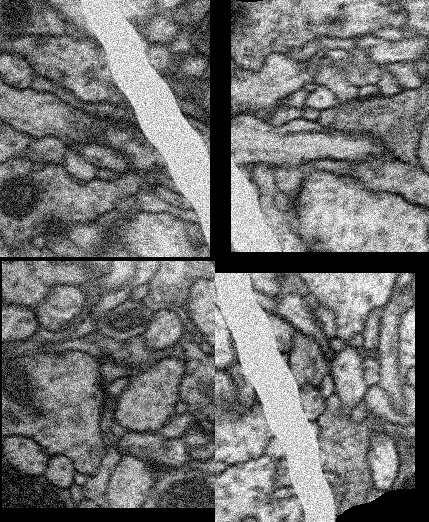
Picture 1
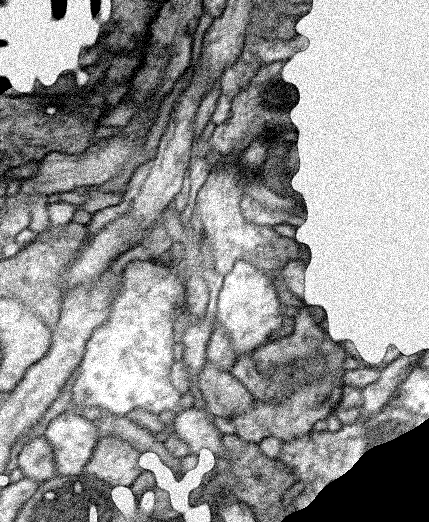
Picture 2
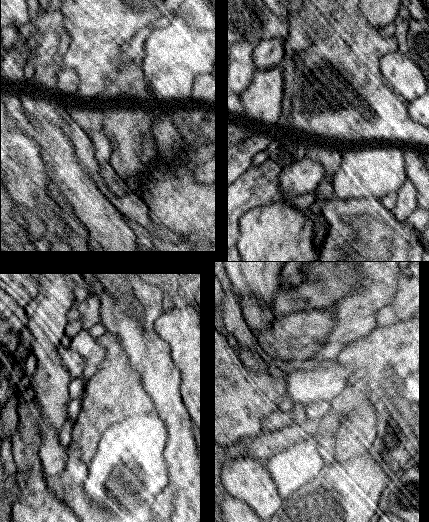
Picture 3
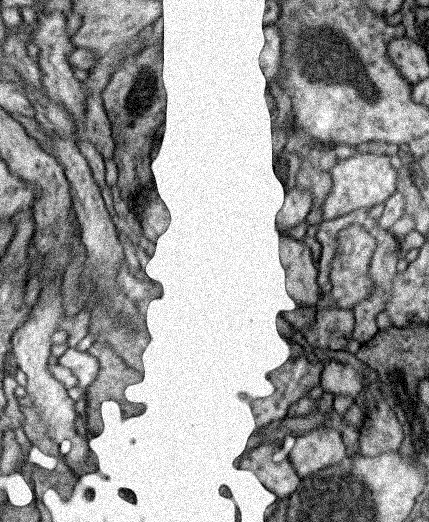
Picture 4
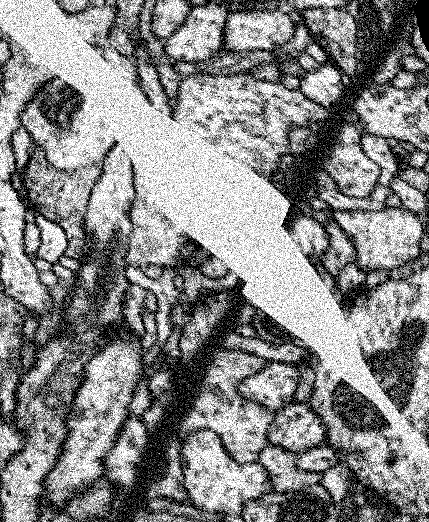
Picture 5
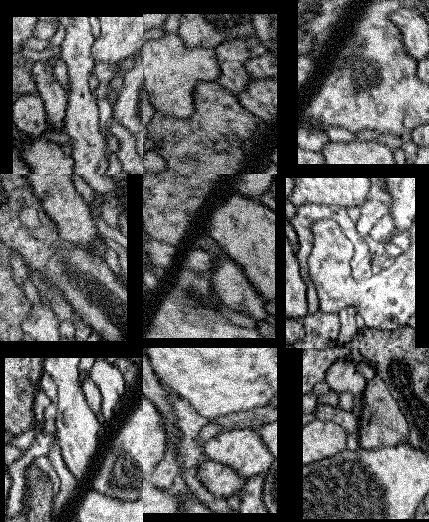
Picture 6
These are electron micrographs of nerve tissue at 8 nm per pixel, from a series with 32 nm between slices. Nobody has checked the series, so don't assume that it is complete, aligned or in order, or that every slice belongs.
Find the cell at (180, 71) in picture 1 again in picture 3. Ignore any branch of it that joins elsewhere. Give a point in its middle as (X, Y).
(35, 228)

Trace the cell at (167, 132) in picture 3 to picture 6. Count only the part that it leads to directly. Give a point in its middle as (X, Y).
(150, 161)

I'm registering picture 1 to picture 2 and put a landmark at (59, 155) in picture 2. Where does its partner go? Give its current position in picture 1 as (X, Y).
(268, 60)

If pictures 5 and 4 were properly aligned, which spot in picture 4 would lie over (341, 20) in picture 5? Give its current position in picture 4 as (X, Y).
(391, 436)

